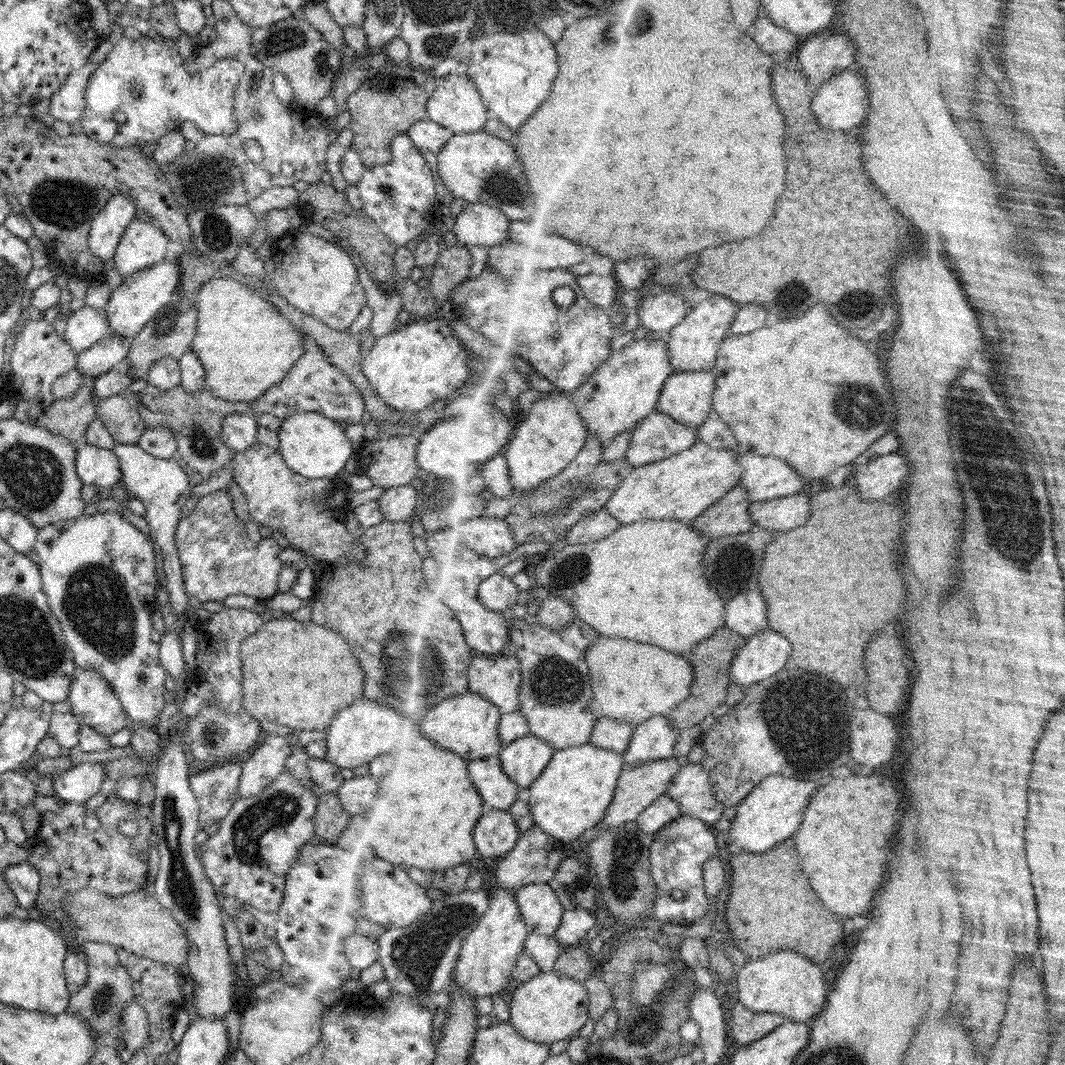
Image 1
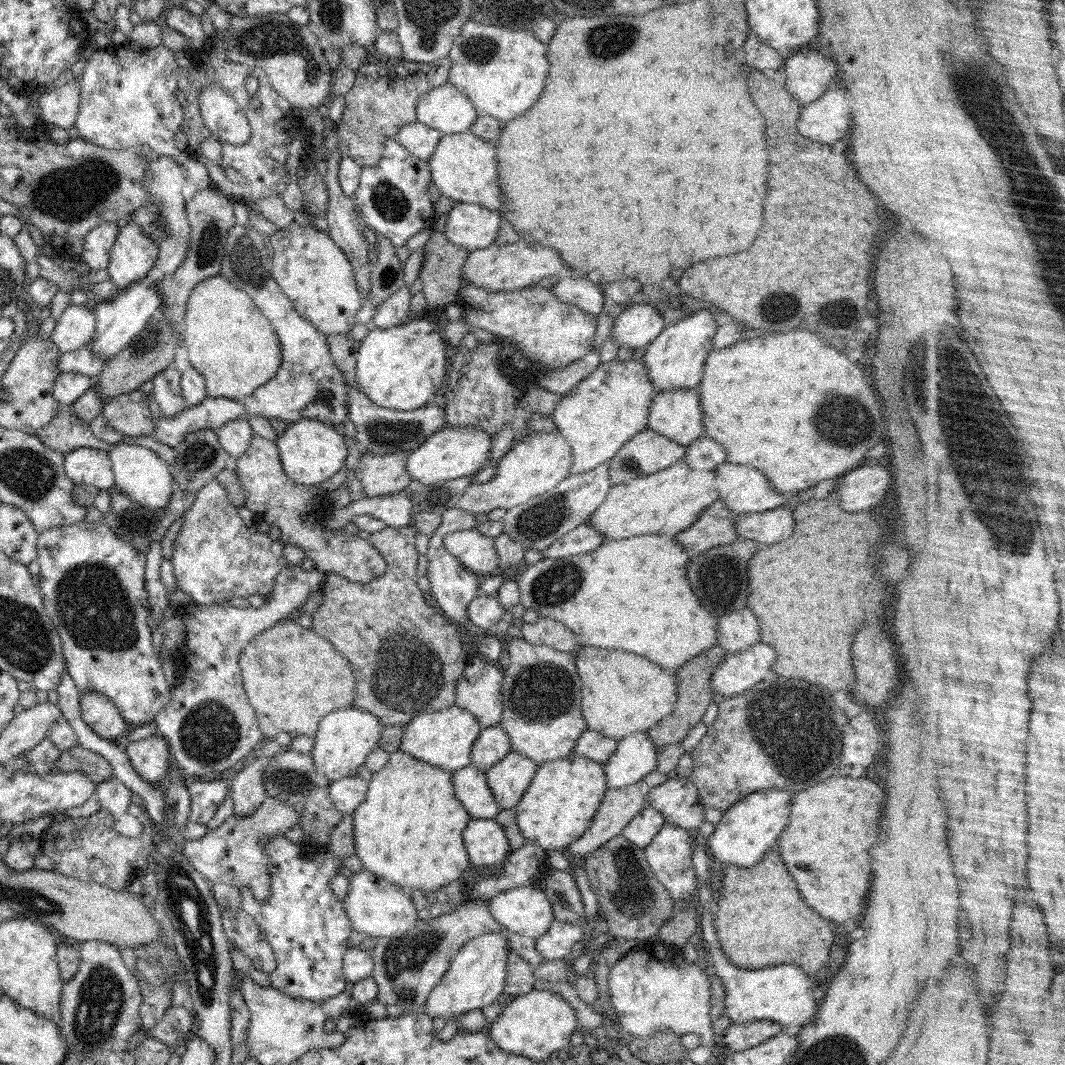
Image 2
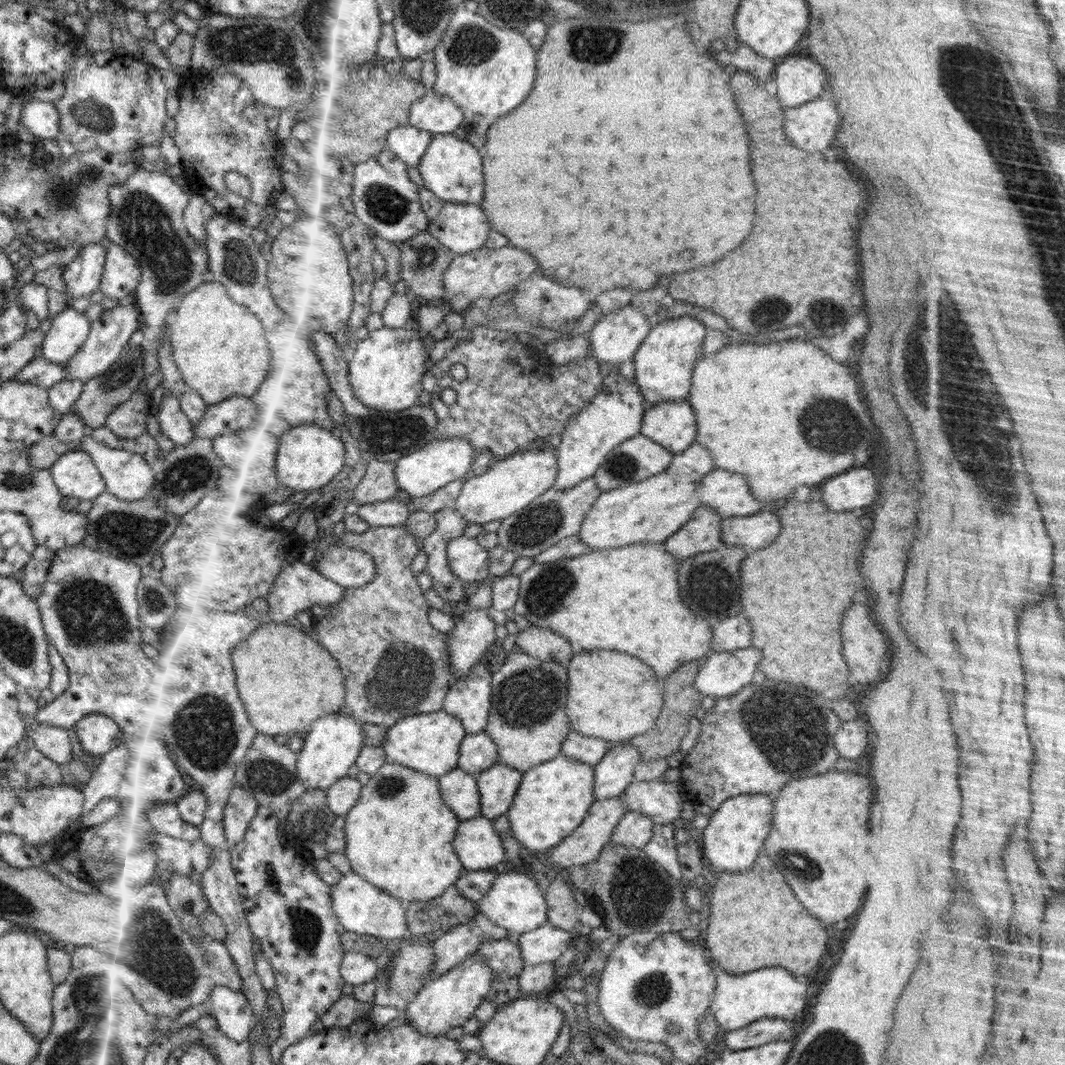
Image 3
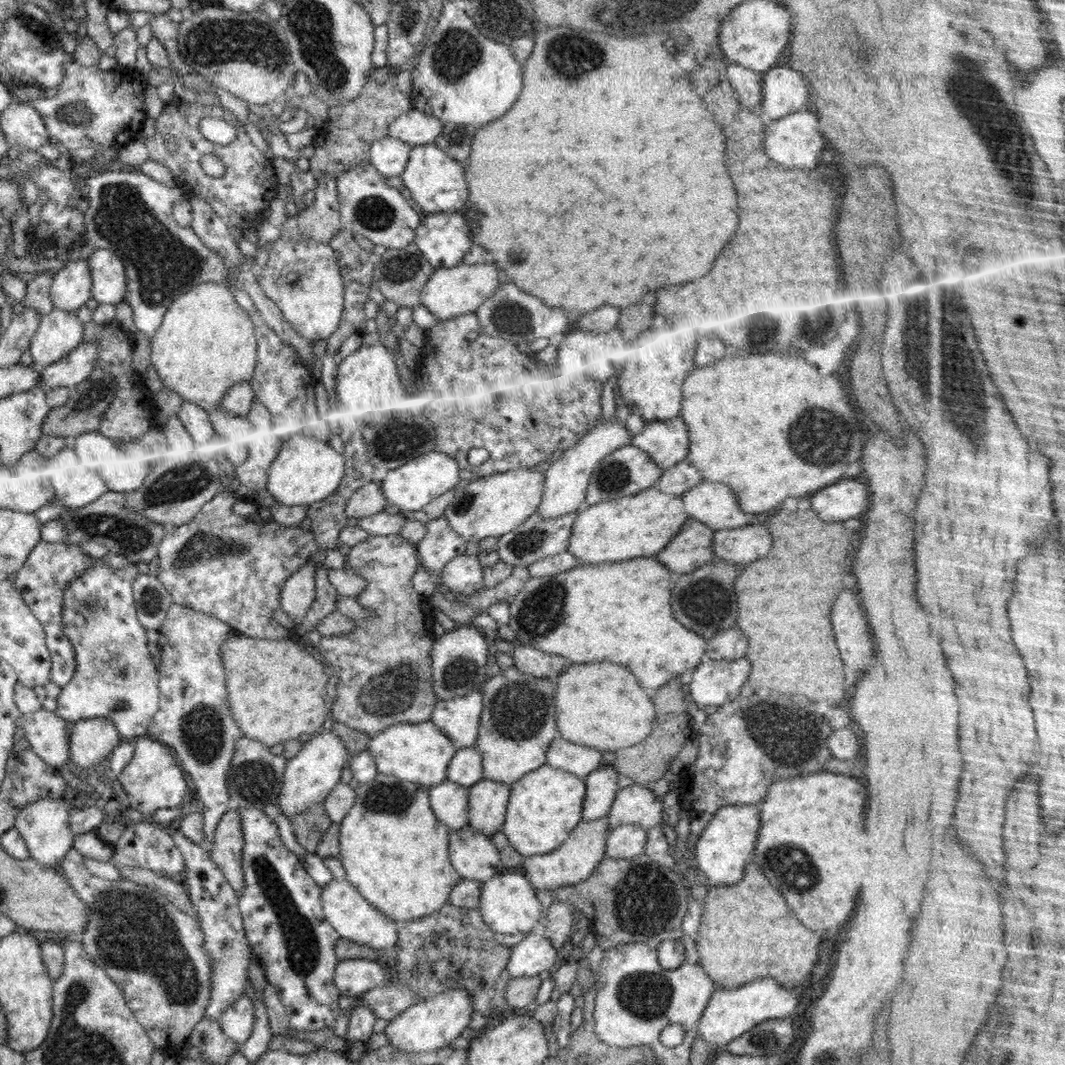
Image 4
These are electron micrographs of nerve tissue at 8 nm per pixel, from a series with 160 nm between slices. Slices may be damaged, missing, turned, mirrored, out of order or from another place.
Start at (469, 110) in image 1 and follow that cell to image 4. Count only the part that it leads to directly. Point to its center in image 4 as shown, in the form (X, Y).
(416, 129)

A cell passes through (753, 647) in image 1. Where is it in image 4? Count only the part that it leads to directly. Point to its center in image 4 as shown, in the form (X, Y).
(716, 682)

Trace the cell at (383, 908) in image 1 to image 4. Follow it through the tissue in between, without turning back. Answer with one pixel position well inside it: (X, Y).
(352, 917)

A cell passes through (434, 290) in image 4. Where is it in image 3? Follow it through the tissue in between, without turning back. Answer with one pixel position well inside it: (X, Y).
(487, 272)

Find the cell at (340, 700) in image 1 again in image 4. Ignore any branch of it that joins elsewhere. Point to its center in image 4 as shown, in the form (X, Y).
(278, 689)

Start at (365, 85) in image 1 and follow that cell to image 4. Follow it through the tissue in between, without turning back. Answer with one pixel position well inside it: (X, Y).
(343, 142)

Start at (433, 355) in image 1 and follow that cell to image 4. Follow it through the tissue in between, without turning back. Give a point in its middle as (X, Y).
(369, 393)

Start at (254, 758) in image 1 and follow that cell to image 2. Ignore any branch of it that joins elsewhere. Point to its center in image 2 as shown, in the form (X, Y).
(249, 792)

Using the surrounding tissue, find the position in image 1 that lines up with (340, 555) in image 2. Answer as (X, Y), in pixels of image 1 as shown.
(339, 559)

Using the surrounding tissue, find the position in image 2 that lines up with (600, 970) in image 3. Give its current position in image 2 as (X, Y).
(599, 974)

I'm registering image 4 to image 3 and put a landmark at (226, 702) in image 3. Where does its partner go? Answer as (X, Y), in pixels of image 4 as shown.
(229, 705)

